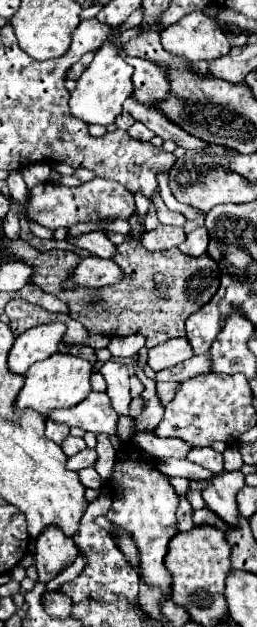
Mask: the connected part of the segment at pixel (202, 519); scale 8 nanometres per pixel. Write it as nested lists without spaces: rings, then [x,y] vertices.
[[[207,507],[195,509],[195,511],[193,511],[193,523],[195,523],[195,525],[223,527],[223,523],[219,523],[219,517],[217,517],[217,515],[211,515],[211,511],[207,511]]]

